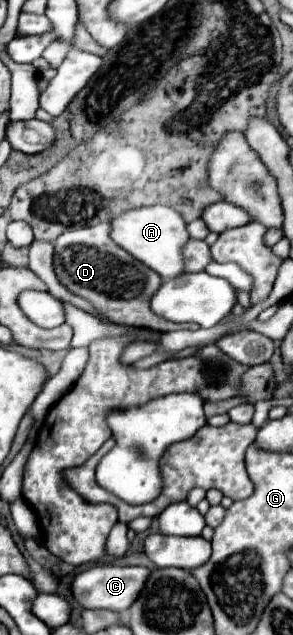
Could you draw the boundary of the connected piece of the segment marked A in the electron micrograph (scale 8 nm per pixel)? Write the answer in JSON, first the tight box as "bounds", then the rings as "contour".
{"bounds":[113,206,189,280],"contour":[[[145,206],[145,208],[135,208],[129,212],[123,212],[121,216],[113,218],[113,240],[133,254],[137,260],[153,268],[163,280],[177,278],[177,274],[185,272],[185,258],[183,258],[183,246],[189,242],[189,232],[187,224],[181,214],[177,214],[169,206]]]}

